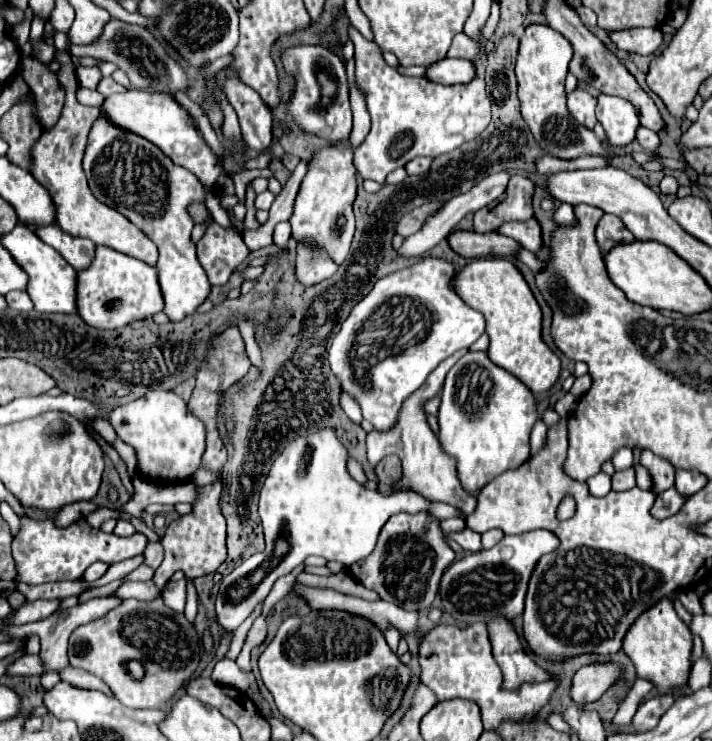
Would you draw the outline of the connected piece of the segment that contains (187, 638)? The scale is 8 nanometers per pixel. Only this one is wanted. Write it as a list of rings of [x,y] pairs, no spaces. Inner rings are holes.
[[[156,596],[150,602],[130,598],[122,600],[106,616],[78,626],[70,636],[68,658],[70,666],[102,678],[124,706],[160,710],[196,672],[200,664],[200,636],[184,614],[174,612],[164,604],[162,596]],[[130,660],[142,662],[142,680],[130,676]]]

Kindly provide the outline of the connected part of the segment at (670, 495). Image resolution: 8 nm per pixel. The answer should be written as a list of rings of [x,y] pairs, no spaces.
[[[670,488],[670,490],[664,490],[662,494],[658,494],[658,500],[656,500],[656,506],[654,506],[654,514],[658,518],[664,518],[664,516],[672,516],[672,512],[678,512],[684,504],[684,496],[676,490],[676,488]]]

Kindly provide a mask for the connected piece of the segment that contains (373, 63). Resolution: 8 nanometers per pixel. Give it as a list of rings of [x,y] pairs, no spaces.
[[[348,26],[348,36],[356,46],[356,82],[366,92],[366,104],[372,116],[372,128],[366,140],[354,150],[354,164],[362,178],[372,178],[384,184],[386,174],[404,166],[408,160],[416,156],[436,158],[440,154],[448,154],[484,132],[484,128],[490,122],[490,98],[484,92],[484,64],[482,64],[486,60],[484,48],[480,50],[480,60],[476,60],[476,68],[478,68],[476,80],[462,86],[444,86],[426,78],[412,78],[400,74],[396,68],[386,64],[380,46],[376,42],[366,40],[354,26]]]

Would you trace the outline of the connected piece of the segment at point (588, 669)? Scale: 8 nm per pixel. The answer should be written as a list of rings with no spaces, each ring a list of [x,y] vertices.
[[[614,662],[584,666],[574,674],[572,698],[582,704],[596,702],[608,688],[612,688],[620,680],[620,676],[622,668]]]

